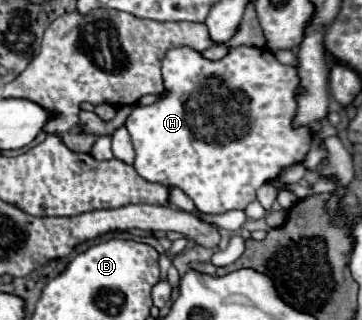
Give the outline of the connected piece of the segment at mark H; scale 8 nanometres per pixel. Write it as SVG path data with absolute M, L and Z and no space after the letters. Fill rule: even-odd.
M174 47L166 53L164 61L162 61L162 77L164 77L164 87L170 91L168 97L164 97L162 101L154 103L154 105L136 105L134 111L130 113L130 117L126 119L126 129L132 137L132 145L134 145L134 169L140 177L144 177L150 183L164 183L164 185L174 185L180 187L198 207L198 211L202 213L226 213L226 211L234 211L234 209L246 209L252 201L256 201L256 191L264 185L274 181L284 169L288 169L290 165L302 163L304 157L310 151L312 145L312 129L306 125L294 127L294 117L298 111L298 95L304 91L300 85L300 77L298 71L290 65L282 65L280 61L276 61L274 53L266 47L258 49L258 47L236 47L232 49L224 59L220 61L208 61L204 59L200 53L192 51L190 47Z

